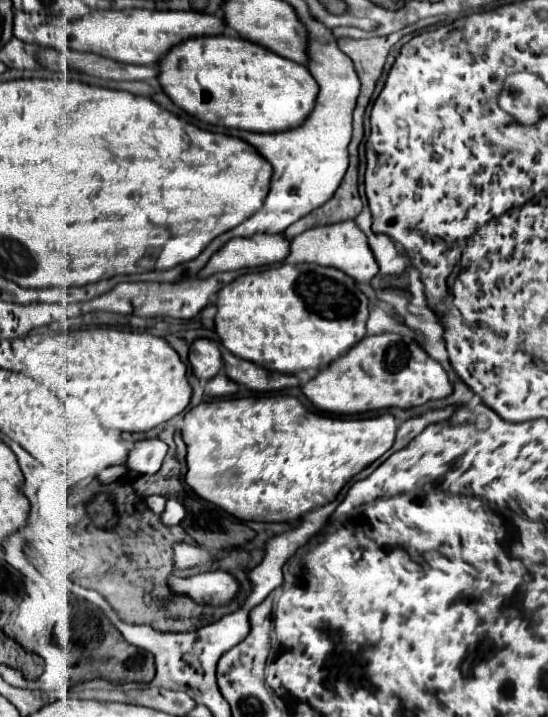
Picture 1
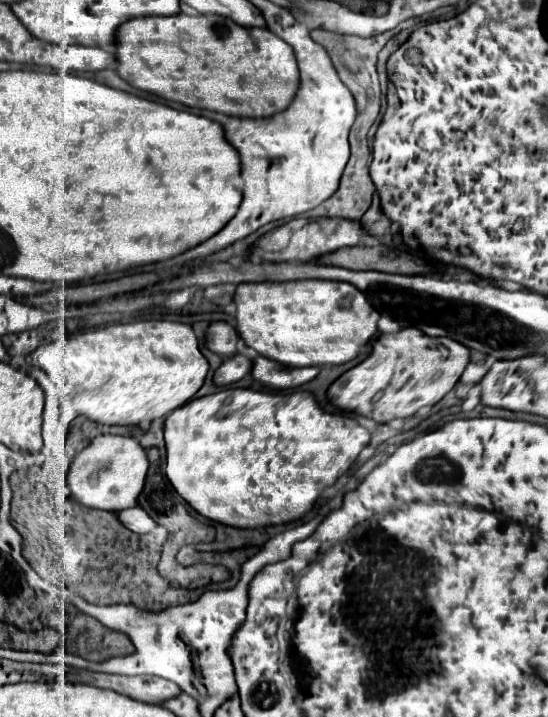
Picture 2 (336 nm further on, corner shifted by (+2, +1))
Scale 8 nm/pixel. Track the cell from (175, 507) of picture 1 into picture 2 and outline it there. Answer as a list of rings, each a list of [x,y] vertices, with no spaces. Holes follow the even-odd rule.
[[[134,506],[134,508],[126,508],[122,512],[118,512],[118,520],[132,532],[136,534],[148,534],[156,528],[156,522],[140,508],[140,506]]]

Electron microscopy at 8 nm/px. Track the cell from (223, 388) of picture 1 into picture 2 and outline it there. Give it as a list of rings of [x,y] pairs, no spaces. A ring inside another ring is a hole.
[[[244,354],[224,358],[222,366],[214,374],[214,384],[216,386],[228,386],[232,382],[238,382],[240,378],[244,378],[250,372],[250,368],[252,368],[252,360]]]

